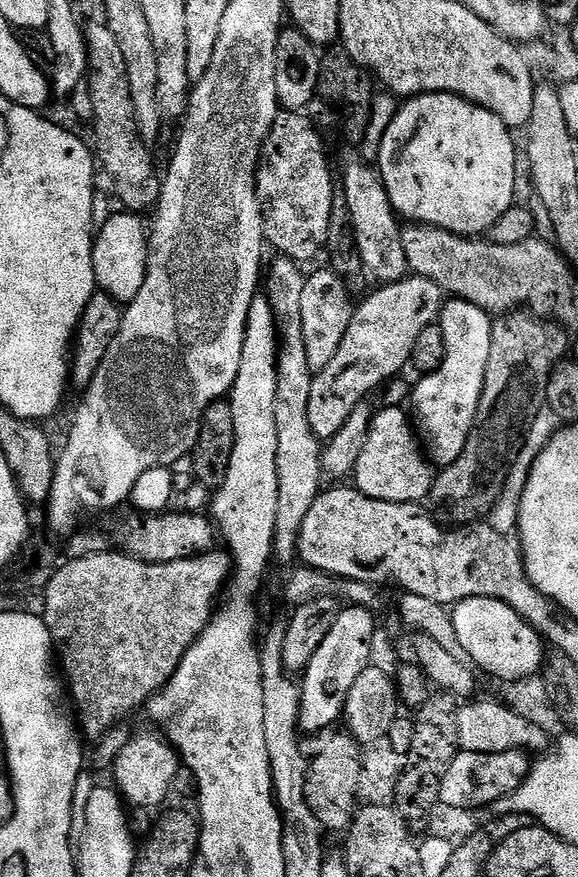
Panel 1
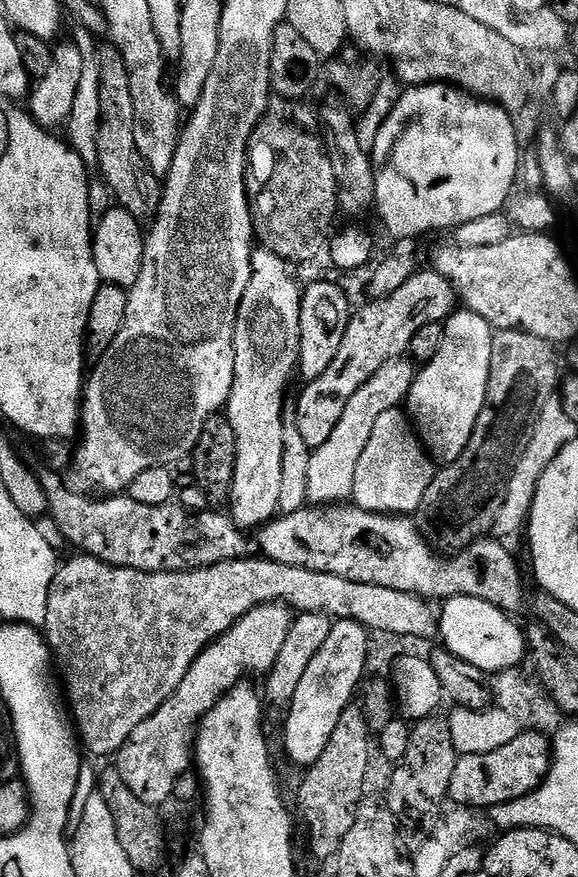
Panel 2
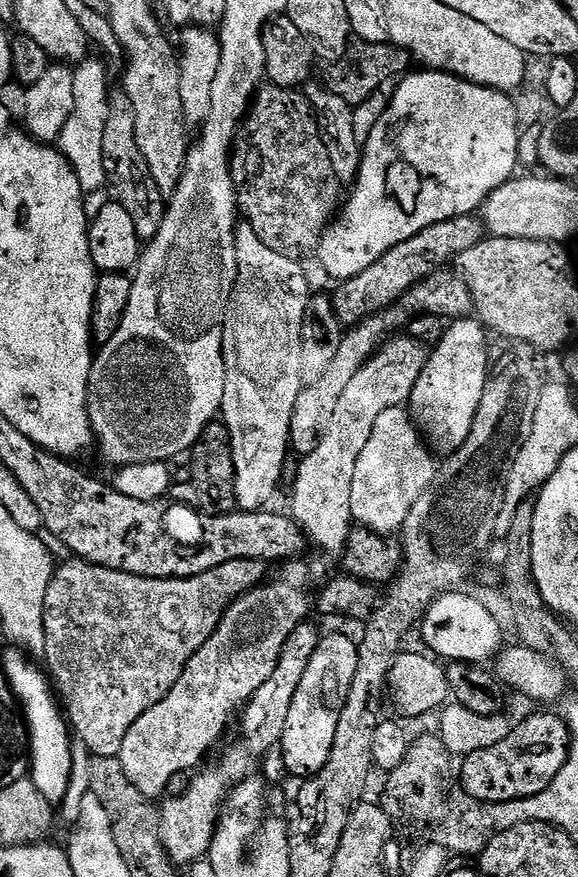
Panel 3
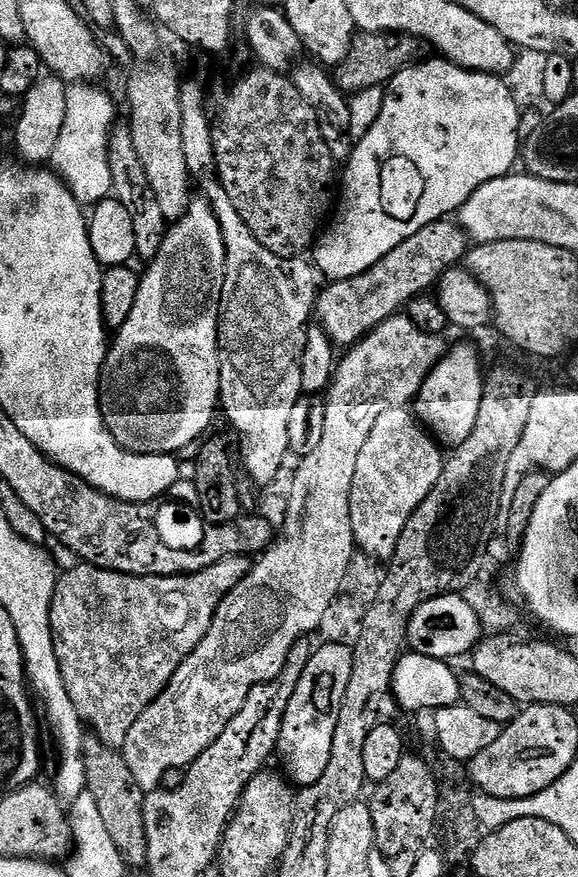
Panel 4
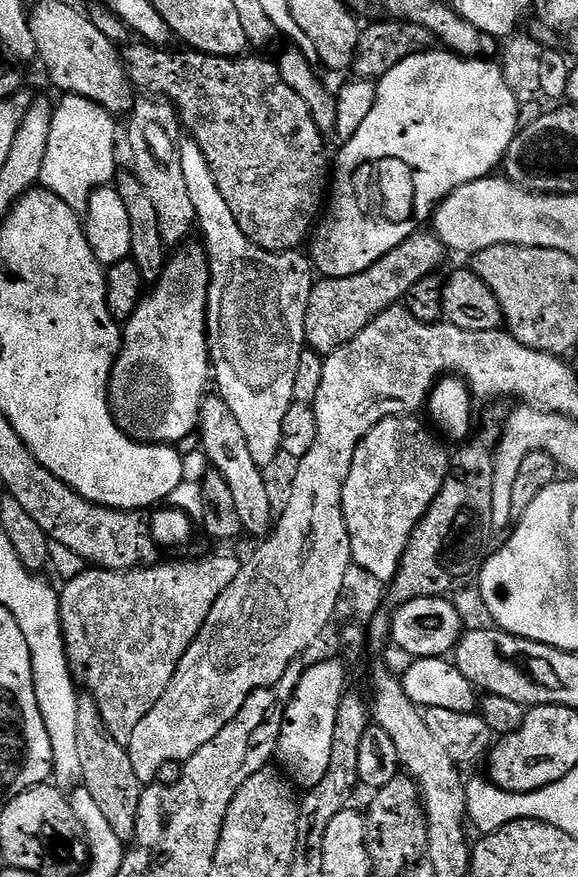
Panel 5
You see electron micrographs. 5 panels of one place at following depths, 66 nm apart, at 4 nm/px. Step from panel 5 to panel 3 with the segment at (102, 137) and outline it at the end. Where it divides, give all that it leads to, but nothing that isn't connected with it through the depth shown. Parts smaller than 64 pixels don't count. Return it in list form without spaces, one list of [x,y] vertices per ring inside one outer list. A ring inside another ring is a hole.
[[[85,58],[75,65],[74,68],[74,110],[70,113],[70,118],[66,126],[62,129],[62,134],[58,141],[58,147],[63,152],[64,157],[70,162],[74,174],[78,174],[78,182],[82,186],[85,194],[92,194],[101,187],[107,185],[106,166],[102,158],[102,133],[106,131],[106,114],[108,113],[108,97],[110,87],[108,88],[108,72],[104,69],[105,61],[92,60]]]

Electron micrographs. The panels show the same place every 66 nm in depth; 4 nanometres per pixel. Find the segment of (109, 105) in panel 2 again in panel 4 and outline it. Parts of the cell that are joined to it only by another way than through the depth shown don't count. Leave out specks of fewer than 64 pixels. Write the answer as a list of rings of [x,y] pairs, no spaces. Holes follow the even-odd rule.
[[[127,123],[115,125],[108,139],[108,157],[110,158],[110,178],[112,179],[112,196],[126,211],[130,213],[130,222],[134,222],[134,242],[136,256],[150,262],[162,250],[164,236],[168,233],[170,222],[162,214],[158,198],[154,190],[150,190],[150,178],[146,178],[146,169],[138,158],[138,150],[134,150],[132,129]]]

